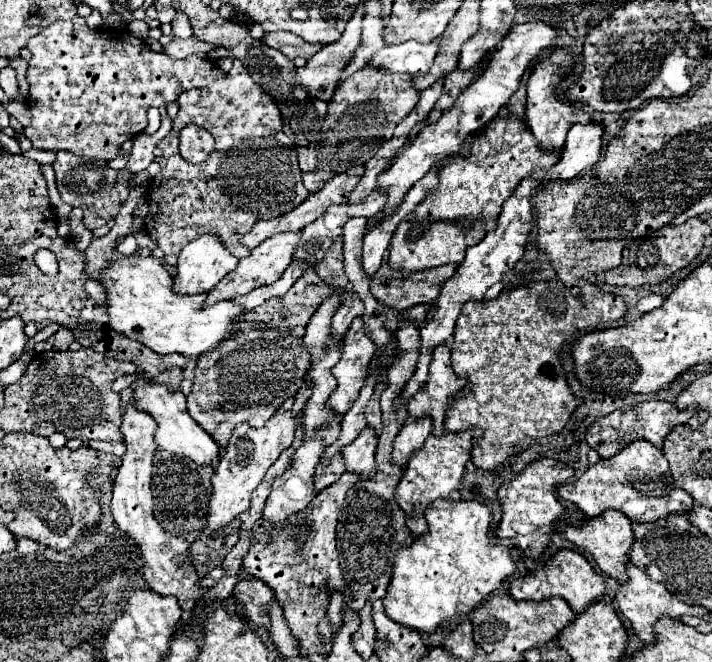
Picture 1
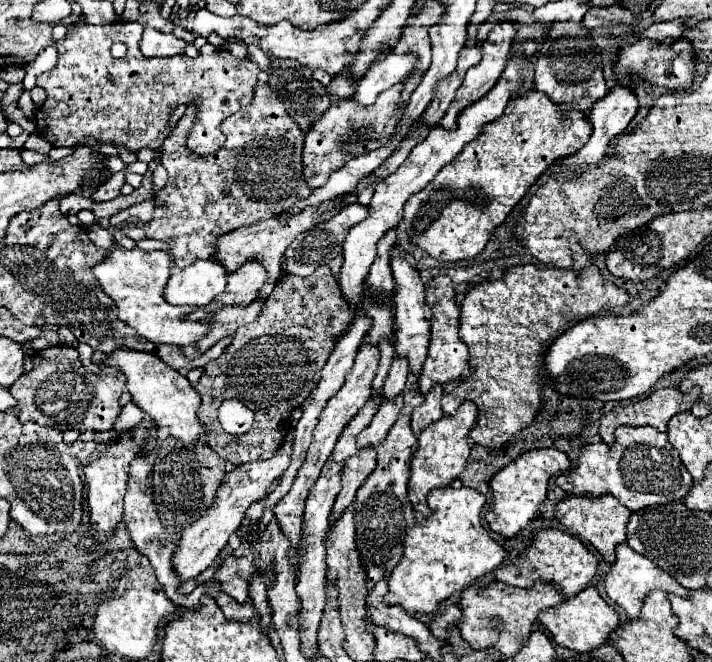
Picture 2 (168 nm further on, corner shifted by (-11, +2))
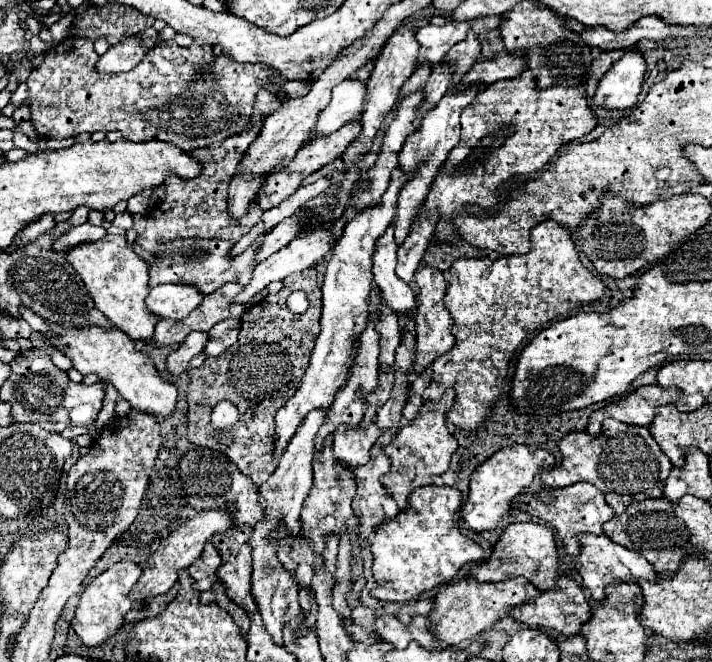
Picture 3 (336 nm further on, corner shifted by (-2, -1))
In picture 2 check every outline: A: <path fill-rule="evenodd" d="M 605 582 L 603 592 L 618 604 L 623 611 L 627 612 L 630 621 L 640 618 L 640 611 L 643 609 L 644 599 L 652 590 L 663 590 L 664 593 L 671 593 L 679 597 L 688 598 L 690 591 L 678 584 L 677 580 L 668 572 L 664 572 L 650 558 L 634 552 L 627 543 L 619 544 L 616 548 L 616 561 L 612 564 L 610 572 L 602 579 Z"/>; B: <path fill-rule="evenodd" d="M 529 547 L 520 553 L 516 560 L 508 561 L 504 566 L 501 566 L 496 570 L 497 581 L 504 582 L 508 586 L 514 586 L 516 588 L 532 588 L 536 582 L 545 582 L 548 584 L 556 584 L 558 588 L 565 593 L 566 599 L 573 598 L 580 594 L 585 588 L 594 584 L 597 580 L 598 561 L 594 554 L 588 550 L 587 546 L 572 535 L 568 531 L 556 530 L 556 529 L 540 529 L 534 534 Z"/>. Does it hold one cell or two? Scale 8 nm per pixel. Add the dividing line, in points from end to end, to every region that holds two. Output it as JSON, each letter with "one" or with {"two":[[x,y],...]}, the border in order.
{"A":"one","B":"one"}

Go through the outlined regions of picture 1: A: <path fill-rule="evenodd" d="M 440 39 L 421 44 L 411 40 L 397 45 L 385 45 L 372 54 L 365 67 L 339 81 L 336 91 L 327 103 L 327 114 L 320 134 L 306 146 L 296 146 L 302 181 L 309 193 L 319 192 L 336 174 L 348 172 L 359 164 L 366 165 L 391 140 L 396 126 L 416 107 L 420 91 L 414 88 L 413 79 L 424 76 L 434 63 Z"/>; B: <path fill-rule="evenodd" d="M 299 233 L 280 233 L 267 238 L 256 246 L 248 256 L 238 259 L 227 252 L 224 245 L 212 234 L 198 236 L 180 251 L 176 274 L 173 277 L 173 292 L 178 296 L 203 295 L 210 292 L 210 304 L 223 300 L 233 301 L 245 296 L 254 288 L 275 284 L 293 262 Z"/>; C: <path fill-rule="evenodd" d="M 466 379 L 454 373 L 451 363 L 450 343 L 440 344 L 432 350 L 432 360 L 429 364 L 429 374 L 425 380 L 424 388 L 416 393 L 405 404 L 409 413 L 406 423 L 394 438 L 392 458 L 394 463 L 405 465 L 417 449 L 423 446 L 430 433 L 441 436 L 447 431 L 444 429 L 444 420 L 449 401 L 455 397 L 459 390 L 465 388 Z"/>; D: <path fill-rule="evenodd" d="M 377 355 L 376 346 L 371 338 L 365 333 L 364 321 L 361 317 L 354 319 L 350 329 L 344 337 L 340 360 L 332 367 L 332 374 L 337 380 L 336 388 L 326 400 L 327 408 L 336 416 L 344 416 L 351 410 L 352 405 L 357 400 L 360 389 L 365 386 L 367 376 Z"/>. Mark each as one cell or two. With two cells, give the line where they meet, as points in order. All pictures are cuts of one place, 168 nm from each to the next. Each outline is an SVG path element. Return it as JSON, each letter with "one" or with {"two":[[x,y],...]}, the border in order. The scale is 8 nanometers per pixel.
{"A":{"two":[[365,67],[376,67],[402,74],[407,73],[413,78]]},"B":{"two":[[239,259],[235,266],[210,292]]},"C":{"two":[[409,417],[419,417],[427,414],[432,420],[433,432]]},"D":"one"}

